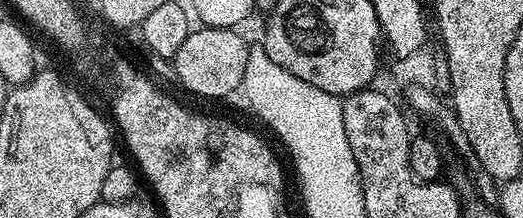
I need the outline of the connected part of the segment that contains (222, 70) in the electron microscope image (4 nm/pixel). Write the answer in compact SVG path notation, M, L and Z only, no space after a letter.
M208 26L192 29L191 35L177 48L173 59L175 74L179 82L191 94L200 94L203 98L221 98L227 100L241 83L245 74L249 43L239 35L238 29L219 29Z

